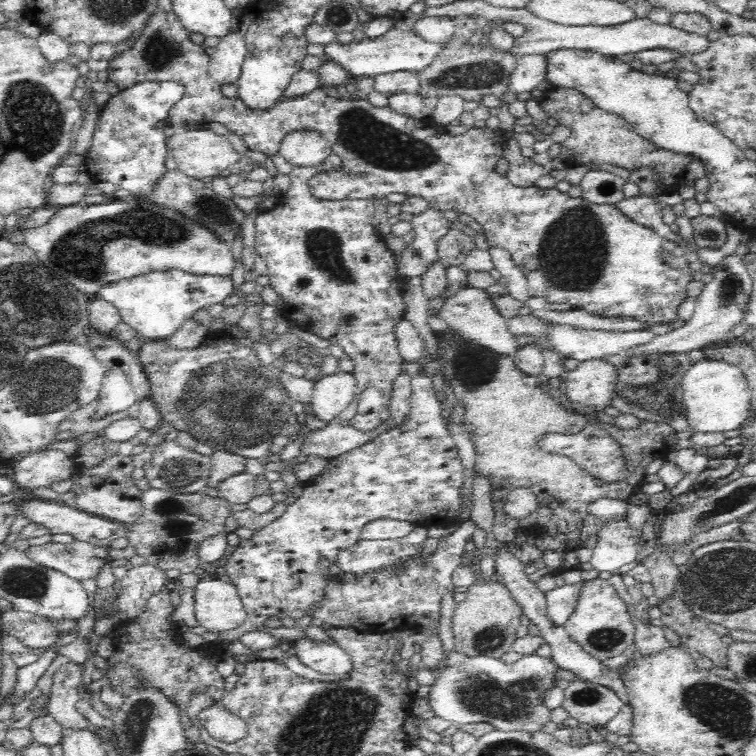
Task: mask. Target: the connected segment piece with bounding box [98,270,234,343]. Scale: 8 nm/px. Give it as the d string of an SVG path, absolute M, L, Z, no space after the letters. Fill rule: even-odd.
M174 270L105 286L98 296L118 310L122 322L137 330L142 343L166 342L184 324L195 324L192 318L198 314L198 310L220 304L224 298L233 294L232 282L230 277L193 276Z

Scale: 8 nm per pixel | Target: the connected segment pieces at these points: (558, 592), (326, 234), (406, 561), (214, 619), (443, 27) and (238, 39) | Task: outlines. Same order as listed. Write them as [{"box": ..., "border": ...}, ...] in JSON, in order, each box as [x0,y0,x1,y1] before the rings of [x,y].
[{"box":[545,583,580,628],"border":[[[580,583],[575,585],[563,585],[549,590],[545,595],[547,605],[547,618],[553,626],[562,628],[566,625],[569,615],[572,614],[576,594]]]},{"box":[254,154,405,430],"border":[[[335,154],[328,160],[327,164],[320,169],[297,169],[294,167],[289,173],[290,175],[290,188],[285,192],[283,196],[279,196],[272,209],[264,209],[259,212],[259,215],[254,220],[255,224],[255,250],[264,259],[268,266],[268,275],[270,277],[270,286],[280,295],[282,301],[281,314],[286,317],[292,325],[301,327],[308,330],[311,334],[316,334],[320,338],[329,338],[331,344],[338,345],[346,353],[346,356],[351,358],[355,364],[353,373],[357,380],[357,388],[359,390],[359,400],[357,412],[354,417],[349,420],[349,424],[354,428],[360,430],[370,430],[374,426],[382,424],[384,420],[389,418],[389,404],[391,401],[391,392],[393,382],[400,374],[402,365],[405,360],[400,356],[398,341],[395,335],[395,328],[400,320],[404,316],[404,301],[402,296],[402,288],[400,284],[396,282],[399,273],[397,272],[397,259],[396,256],[388,249],[385,243],[385,237],[382,236],[376,226],[372,224],[374,222],[374,203],[371,200],[364,199],[317,199],[315,195],[311,193],[309,187],[309,181],[316,175],[322,173],[342,173],[344,174],[342,159]]]},{"box":[335,526,428,579],"border":[[[415,526],[413,532],[410,532],[403,538],[396,540],[359,540],[357,544],[342,550],[336,558],[335,564],[340,567],[345,574],[354,574],[359,579],[368,575],[377,575],[378,573],[390,573],[392,577],[403,575],[405,570],[416,561],[423,552],[422,544],[428,537],[428,529]]]},{"box":[195,574,246,633],"border":[[[204,574],[195,586],[195,598],[196,621],[208,632],[225,633],[227,630],[238,629],[246,621],[246,608],[237,586],[232,582],[222,582],[214,575]]]},{"box":[413,17,456,49],"border":[[[422,17],[414,24],[413,34],[425,44],[436,44],[443,49],[455,36],[456,26],[452,19]]]},{"box":[207,33,248,84],"border":[[[232,33],[217,46],[216,52],[207,62],[207,72],[216,84],[237,84],[242,76],[245,57],[248,50],[243,38],[238,33]]]}]

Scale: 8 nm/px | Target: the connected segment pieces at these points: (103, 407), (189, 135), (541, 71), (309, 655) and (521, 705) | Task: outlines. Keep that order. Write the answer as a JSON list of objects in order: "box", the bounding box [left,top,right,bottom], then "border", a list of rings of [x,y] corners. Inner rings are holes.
[{"box":[90,371,137,420],"border":[[[107,371],[98,401],[97,411],[90,420],[100,420],[108,414],[122,412],[137,402],[136,393],[122,371]]]},{"box":[167,129,242,179],"border":[[[181,129],[167,138],[167,147],[168,154],[177,164],[177,170],[195,179],[219,177],[220,172],[226,170],[230,164],[242,160],[226,137],[218,136],[208,129]]]},{"box":[510,54,550,94],"border":[[[524,54],[519,56],[519,65],[516,66],[516,72],[511,77],[510,91],[520,94],[534,90],[550,74],[548,66],[550,63],[546,55]]]},{"box":[296,638,352,676],"border":[[[309,638],[296,641],[297,657],[306,666],[322,674],[351,676],[352,657],[336,644],[312,641]]]},{"box":[429,652,558,730],"border":[[[452,652],[443,658],[439,666],[442,672],[439,677],[432,676],[429,681],[432,684],[430,692],[430,704],[435,714],[440,718],[450,720],[452,724],[468,724],[468,722],[491,722],[498,730],[538,730],[550,720],[550,709],[544,707],[538,701],[537,694],[546,690],[553,680],[553,672],[558,668],[552,660],[539,655],[523,656],[514,664],[504,664],[501,659],[490,657],[464,657]]]}]

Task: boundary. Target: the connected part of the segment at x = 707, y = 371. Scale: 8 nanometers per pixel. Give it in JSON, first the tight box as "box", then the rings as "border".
{"box":[681,359,751,432],"border":[[[702,359],[691,366],[683,376],[681,382],[683,406],[686,408],[685,416],[689,424],[689,430],[692,432],[730,432],[730,430],[738,430],[751,414],[751,394],[750,389],[744,376],[744,373],[736,366],[732,366],[726,362],[710,361]]]}

